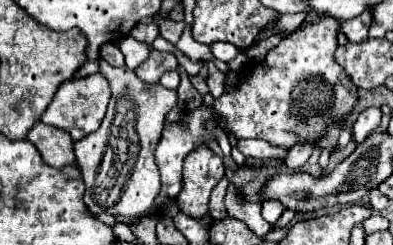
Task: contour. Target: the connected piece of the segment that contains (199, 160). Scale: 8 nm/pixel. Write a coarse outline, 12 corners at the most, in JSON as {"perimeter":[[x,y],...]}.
{"perimeter":[[208,146],[184,160],[184,188],[176,198],[190,218],[208,214],[224,162]]}

